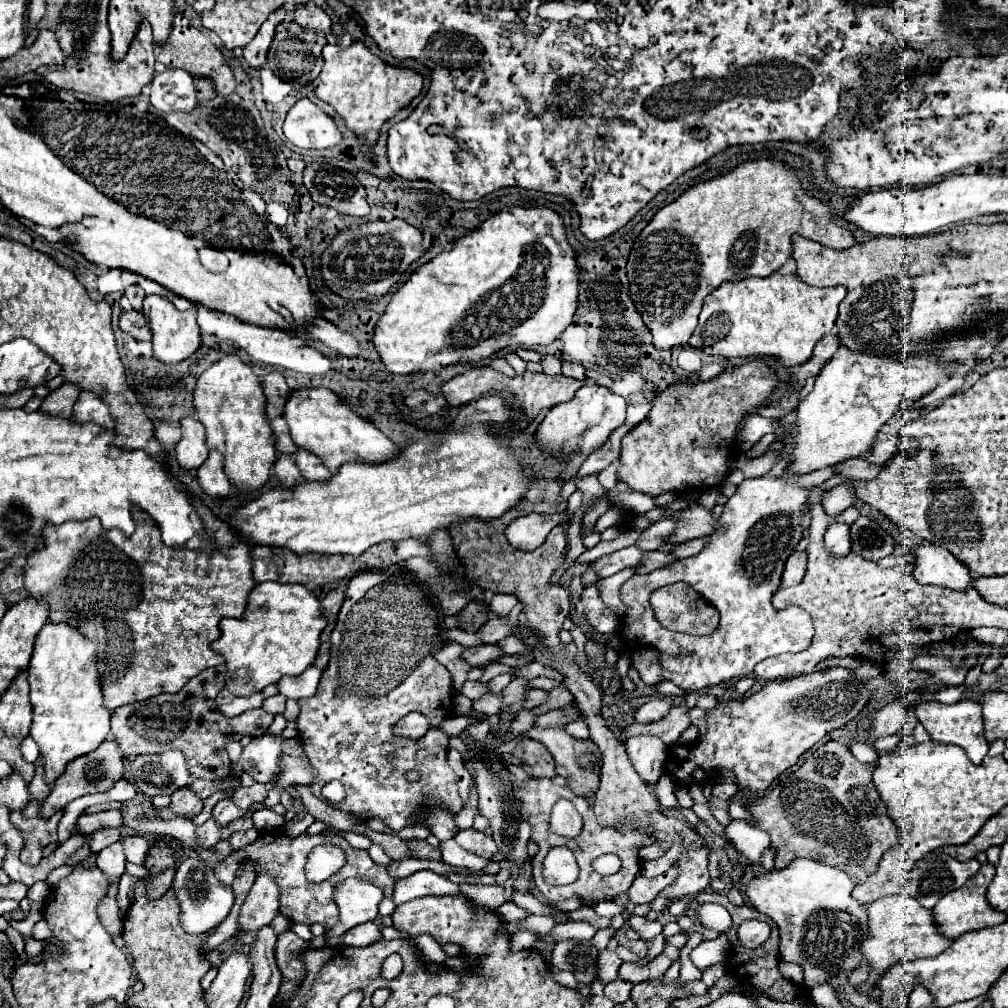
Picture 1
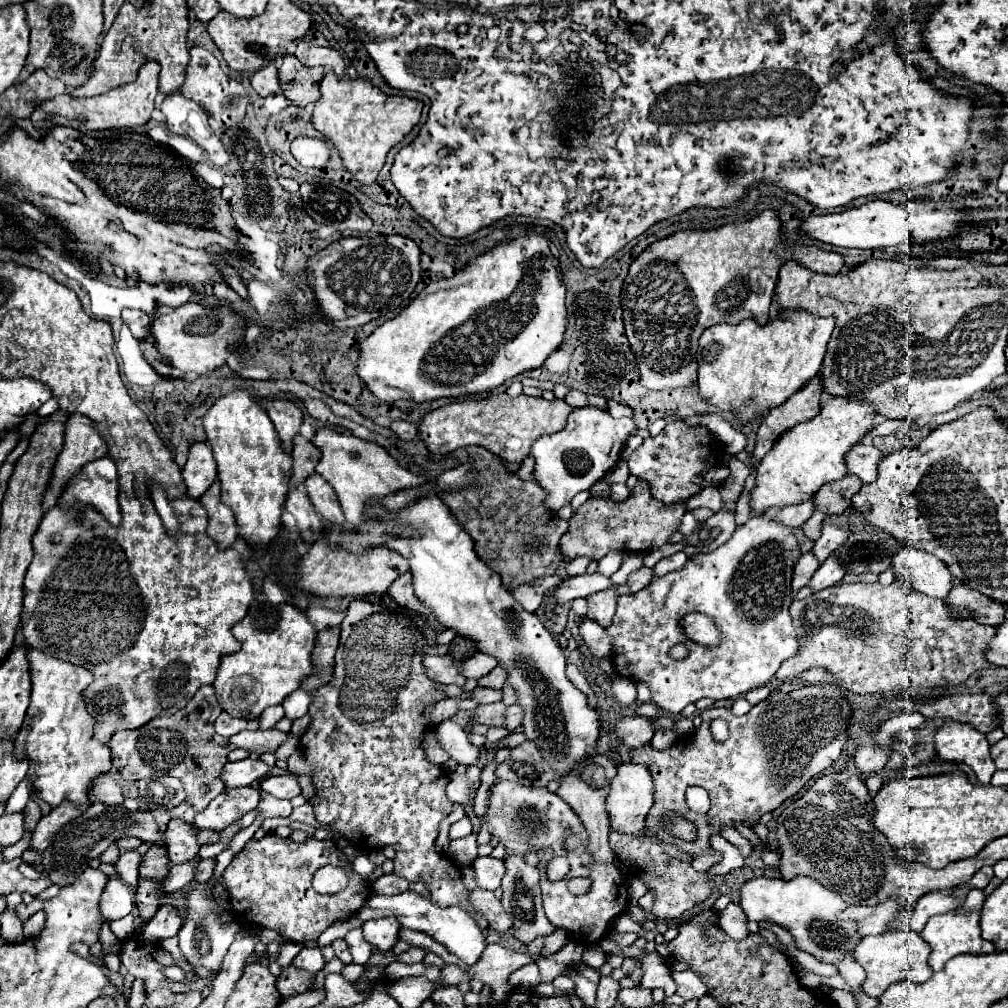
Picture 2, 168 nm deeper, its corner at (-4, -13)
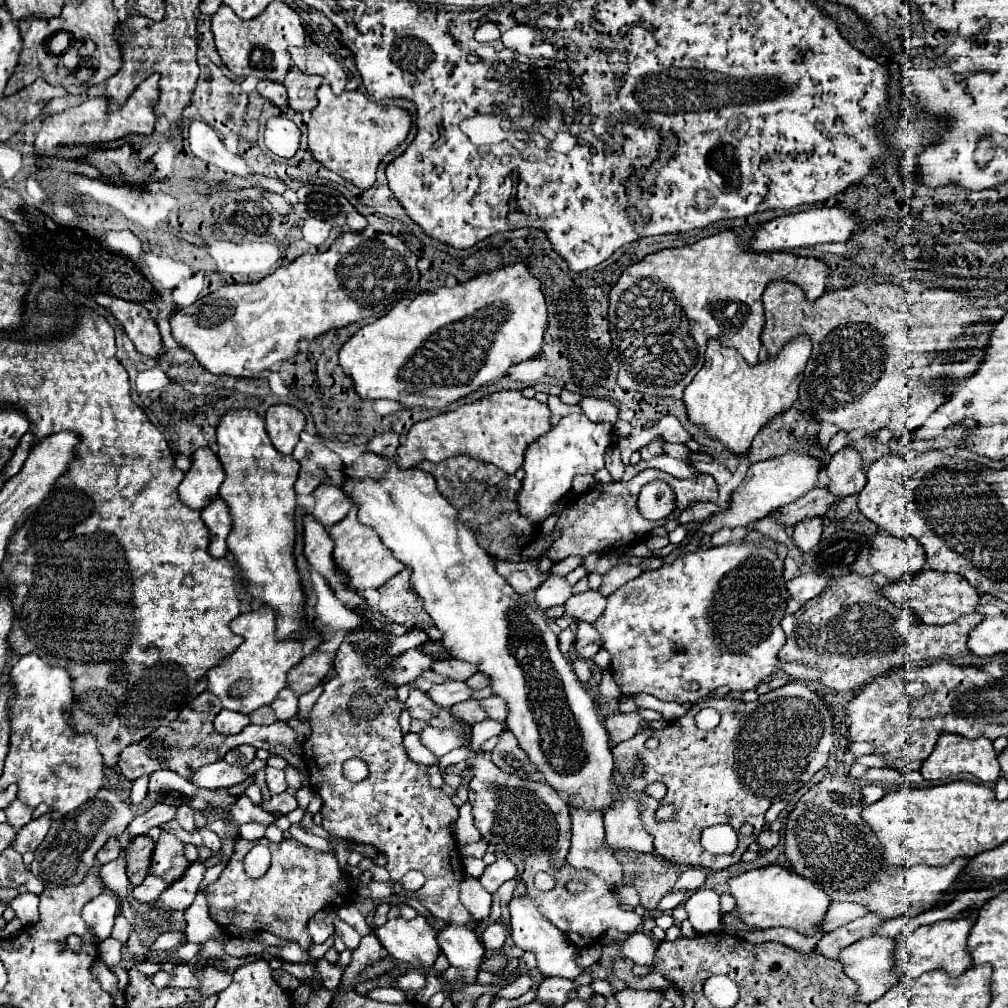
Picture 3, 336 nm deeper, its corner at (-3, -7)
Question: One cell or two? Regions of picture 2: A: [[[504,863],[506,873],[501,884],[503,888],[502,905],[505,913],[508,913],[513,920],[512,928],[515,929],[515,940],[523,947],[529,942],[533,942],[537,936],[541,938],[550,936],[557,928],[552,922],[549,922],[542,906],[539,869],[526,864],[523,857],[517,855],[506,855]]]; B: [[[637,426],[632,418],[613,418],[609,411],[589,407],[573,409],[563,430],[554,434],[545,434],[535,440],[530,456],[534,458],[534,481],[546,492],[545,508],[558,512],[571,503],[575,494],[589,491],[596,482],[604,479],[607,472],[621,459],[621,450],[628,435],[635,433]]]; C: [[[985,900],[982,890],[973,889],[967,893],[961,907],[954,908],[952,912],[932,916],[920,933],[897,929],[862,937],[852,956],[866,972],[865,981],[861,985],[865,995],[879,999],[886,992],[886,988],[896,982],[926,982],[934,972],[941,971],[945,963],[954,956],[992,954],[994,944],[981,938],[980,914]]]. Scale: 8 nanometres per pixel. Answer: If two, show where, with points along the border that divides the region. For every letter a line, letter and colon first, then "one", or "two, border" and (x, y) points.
A: one
B: one
C: two, border (920, 933), (920, 937), (930, 949), (927, 962), (933, 972)

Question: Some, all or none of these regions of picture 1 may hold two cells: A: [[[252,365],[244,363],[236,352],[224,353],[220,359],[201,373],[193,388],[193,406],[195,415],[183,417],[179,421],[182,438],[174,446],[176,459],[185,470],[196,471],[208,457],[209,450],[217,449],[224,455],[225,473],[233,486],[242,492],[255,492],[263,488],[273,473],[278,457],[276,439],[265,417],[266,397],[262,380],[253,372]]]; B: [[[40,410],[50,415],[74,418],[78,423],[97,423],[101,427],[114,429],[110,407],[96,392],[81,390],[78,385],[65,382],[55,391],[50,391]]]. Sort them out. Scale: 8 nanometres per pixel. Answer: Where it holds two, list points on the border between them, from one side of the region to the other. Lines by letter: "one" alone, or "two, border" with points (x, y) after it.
A: two, border (195, 415), (204, 427), (206, 446), (209, 449)
B: two, border (81, 390), (76, 402), (72, 406), (72, 417)

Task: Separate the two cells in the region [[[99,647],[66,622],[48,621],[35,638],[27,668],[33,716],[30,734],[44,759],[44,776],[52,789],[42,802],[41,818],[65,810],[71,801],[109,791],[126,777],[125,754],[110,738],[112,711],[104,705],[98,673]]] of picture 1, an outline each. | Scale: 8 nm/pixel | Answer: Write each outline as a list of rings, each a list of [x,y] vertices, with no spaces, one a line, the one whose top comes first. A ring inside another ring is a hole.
[[[48,621],[35,638],[27,668],[33,716],[30,734],[44,759],[46,783],[54,784],[73,759],[110,738],[112,711],[104,705],[98,673],[99,647],[66,622]]]
[[[112,738],[103,741],[91,753],[86,753],[86,755],[73,759],[73,761],[67,764],[65,772],[51,785],[52,789],[49,796],[42,802],[41,818],[52,817],[58,811],[65,810],[65,806],[77,798],[103,793],[112,789],[118,781],[126,777],[126,765],[125,773],[123,773],[123,762],[126,764],[126,761],[125,754],[122,754],[117,741],[114,741]]]

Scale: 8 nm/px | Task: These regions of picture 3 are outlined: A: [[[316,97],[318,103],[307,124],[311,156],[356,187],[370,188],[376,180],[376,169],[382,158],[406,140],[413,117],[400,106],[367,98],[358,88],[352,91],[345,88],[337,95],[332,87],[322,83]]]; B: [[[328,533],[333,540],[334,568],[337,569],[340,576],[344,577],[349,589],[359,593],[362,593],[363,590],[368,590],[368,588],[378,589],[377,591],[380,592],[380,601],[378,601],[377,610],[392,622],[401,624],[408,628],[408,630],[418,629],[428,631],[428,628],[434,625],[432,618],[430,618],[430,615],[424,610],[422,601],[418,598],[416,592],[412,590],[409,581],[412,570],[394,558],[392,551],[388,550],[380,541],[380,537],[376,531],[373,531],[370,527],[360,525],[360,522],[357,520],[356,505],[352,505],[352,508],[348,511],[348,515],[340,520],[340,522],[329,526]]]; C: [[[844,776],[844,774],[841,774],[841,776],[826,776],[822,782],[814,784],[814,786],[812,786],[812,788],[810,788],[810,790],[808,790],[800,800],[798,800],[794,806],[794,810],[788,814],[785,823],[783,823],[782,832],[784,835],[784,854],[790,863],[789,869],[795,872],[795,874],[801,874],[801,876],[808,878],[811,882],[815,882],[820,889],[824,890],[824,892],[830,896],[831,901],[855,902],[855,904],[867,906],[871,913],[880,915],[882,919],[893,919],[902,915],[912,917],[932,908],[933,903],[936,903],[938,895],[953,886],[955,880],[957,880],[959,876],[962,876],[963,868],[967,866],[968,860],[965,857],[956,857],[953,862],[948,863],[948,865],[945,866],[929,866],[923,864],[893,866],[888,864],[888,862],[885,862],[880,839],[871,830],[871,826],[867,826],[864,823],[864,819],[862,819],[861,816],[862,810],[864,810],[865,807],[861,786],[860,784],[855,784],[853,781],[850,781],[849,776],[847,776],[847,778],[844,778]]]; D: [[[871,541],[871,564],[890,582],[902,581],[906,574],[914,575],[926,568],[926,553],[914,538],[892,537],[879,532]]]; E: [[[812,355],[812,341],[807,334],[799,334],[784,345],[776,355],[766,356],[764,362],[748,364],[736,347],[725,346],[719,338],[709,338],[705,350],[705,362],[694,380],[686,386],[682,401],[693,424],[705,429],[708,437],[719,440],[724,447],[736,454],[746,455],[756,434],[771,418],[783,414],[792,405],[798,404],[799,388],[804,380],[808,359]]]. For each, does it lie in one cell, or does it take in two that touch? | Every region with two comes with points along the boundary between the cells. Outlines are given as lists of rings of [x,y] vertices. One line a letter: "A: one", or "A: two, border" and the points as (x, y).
A: one
B: two, border (405, 567), (390, 577), (379, 589)
C: one
D: one
E: one

